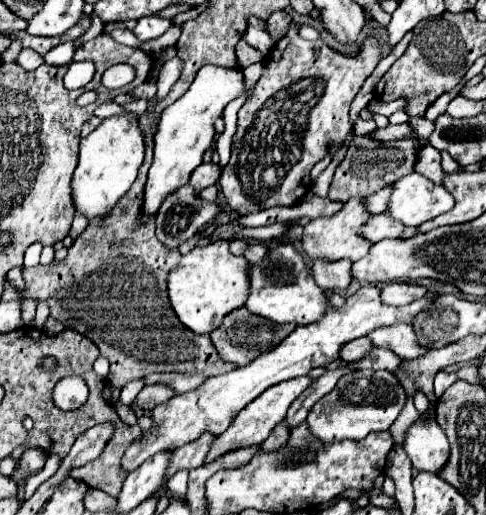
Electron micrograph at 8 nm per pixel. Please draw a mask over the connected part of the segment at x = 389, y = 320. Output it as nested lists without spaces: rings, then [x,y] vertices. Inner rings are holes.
[[[374,284],[362,286],[354,296],[348,298],[348,302],[342,310],[328,308],[328,312],[322,320],[318,320],[314,324],[306,324],[306,326],[296,326],[296,330],[290,336],[286,336],[276,348],[272,348],[272,352],[266,352],[266,354],[254,358],[250,364],[238,366],[232,372],[226,372],[222,376],[206,378],[204,384],[200,384],[200,388],[186,392],[186,394],[172,396],[172,400],[166,400],[164,404],[156,406],[152,410],[152,420],[156,426],[154,426],[152,434],[142,438],[142,444],[138,444],[138,446],[132,444],[126,450],[124,460],[122,460],[124,470],[132,472],[146,458],[154,456],[156,452],[168,450],[168,448],[178,448],[186,442],[192,442],[206,430],[220,436],[230,426],[234,416],[246,404],[250,404],[254,398],[258,398],[266,388],[270,388],[278,382],[296,378],[296,376],[304,376],[314,368],[322,368],[334,360],[340,360],[340,348],[346,342],[356,340],[360,336],[368,336],[376,328],[392,326],[398,322],[410,324],[414,320],[414,316],[418,316],[424,308],[428,308],[428,304],[432,304],[432,300],[436,300],[436,296],[440,296],[440,294],[428,294],[424,298],[420,298],[420,302],[412,302],[412,304],[394,308],[394,306],[384,306],[380,302],[378,294],[380,294],[380,286],[374,286]]]

